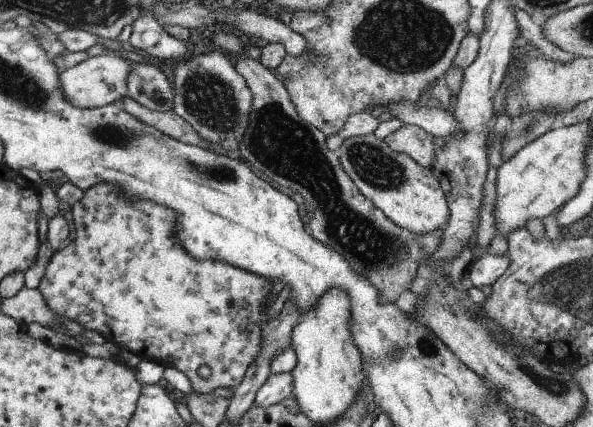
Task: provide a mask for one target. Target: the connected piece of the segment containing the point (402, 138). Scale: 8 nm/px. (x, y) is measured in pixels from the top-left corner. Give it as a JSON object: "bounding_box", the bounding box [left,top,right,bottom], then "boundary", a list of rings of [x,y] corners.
{"bounding_box":[382,124,435,168],"boundary":[[[413,124],[401,125],[382,140],[393,151],[405,153],[421,167],[431,168],[435,161],[435,145],[432,135]]]}

